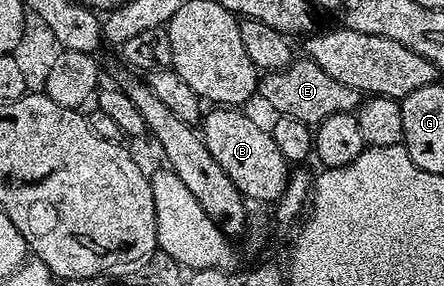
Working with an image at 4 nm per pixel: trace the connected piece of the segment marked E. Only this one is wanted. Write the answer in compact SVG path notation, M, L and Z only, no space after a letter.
M307 57L293 58L292 63L288 67L283 67L281 71L267 72L259 80L258 95L259 98L264 98L273 107L273 112L276 115L289 115L309 125L319 125L323 119L334 113L355 112L362 102L361 92L350 89L350 85L342 85L342 81L334 81L334 77L330 77L330 73L318 69L318 65L314 65L314 61Z

